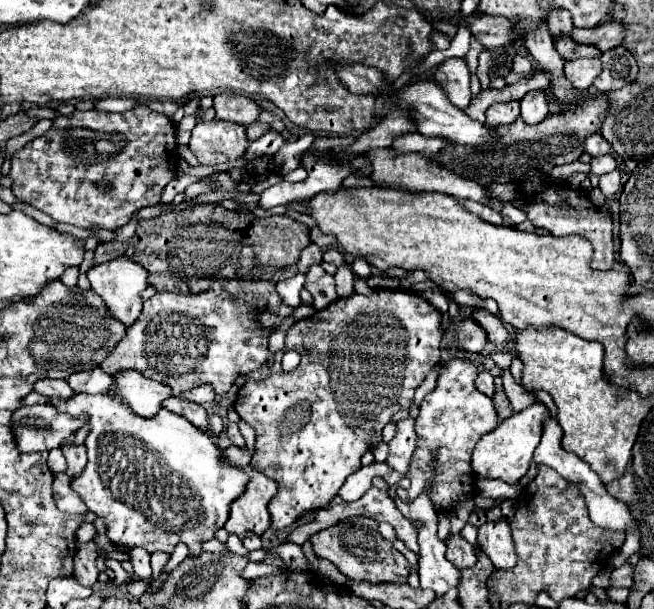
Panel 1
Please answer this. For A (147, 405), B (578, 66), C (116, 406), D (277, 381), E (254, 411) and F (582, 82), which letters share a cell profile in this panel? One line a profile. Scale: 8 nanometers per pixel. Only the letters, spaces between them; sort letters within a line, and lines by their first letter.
A
B F
C
D E

